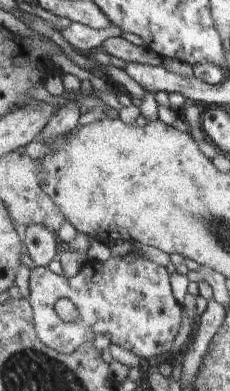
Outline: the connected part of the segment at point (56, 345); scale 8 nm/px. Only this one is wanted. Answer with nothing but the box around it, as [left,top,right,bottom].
[28,257,182,362]

